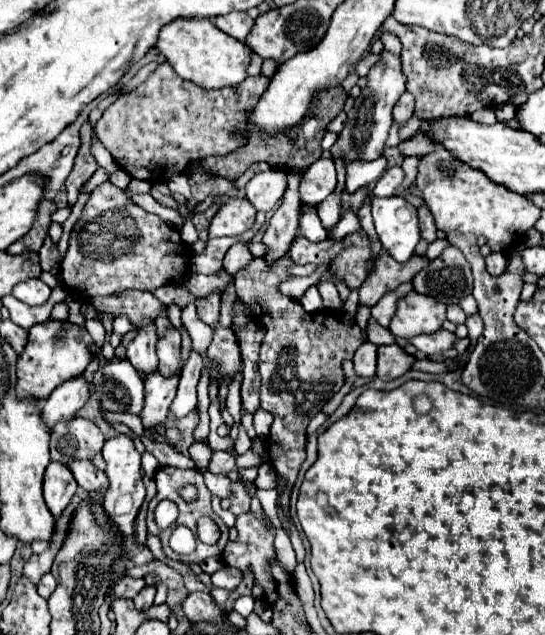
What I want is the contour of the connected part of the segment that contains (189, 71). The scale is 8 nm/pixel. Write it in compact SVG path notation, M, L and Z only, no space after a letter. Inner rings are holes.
M179 18L179 22L171 22L171 26L163 26L155 48L167 58L167 62L181 78L191 80L207 90L237 86L239 82L243 82L243 78L247 78L251 48L223 34L207 18Z

